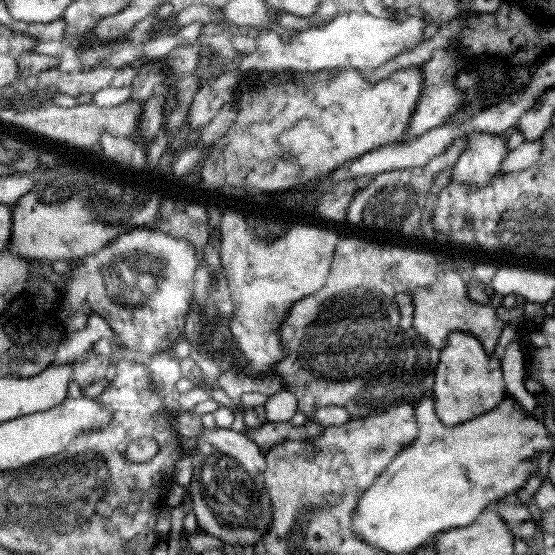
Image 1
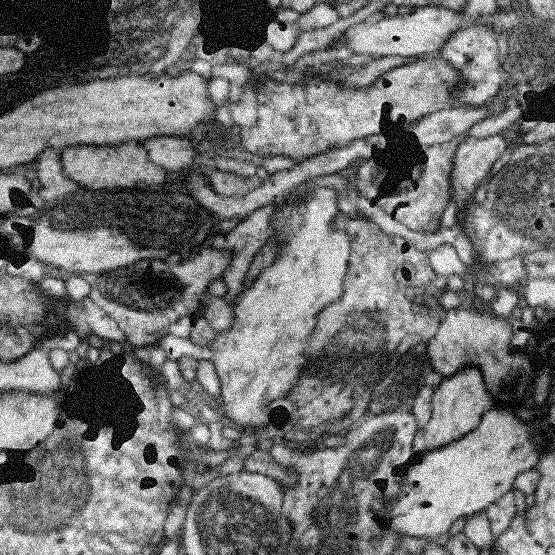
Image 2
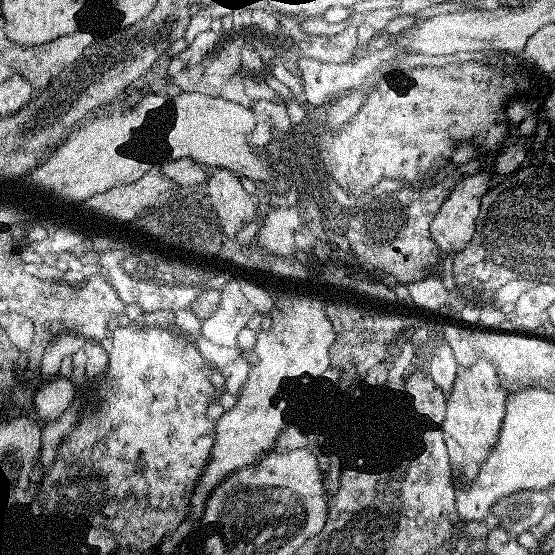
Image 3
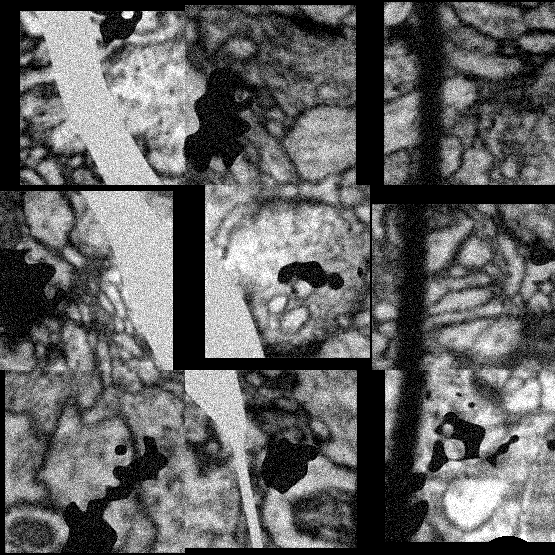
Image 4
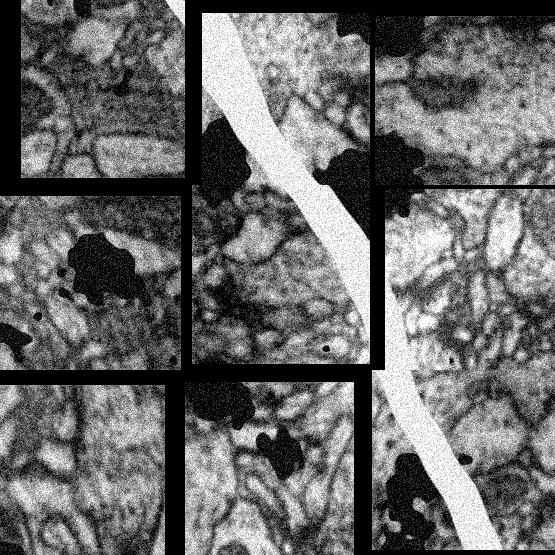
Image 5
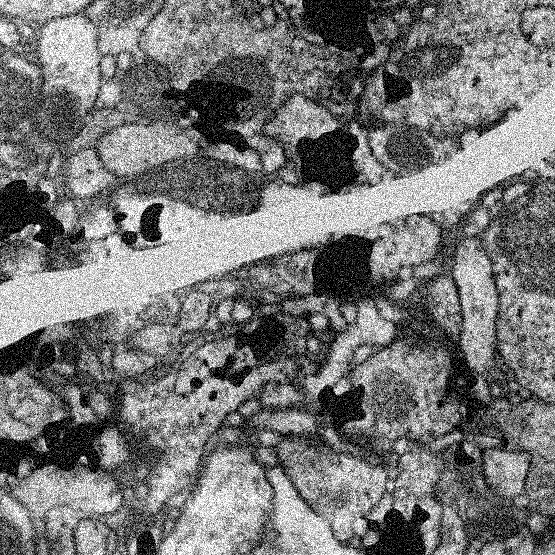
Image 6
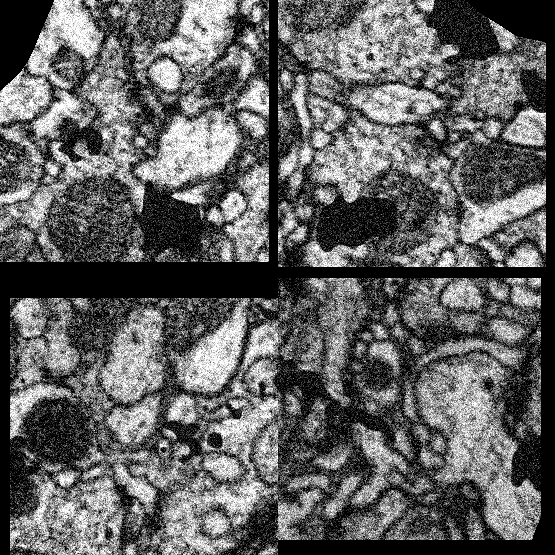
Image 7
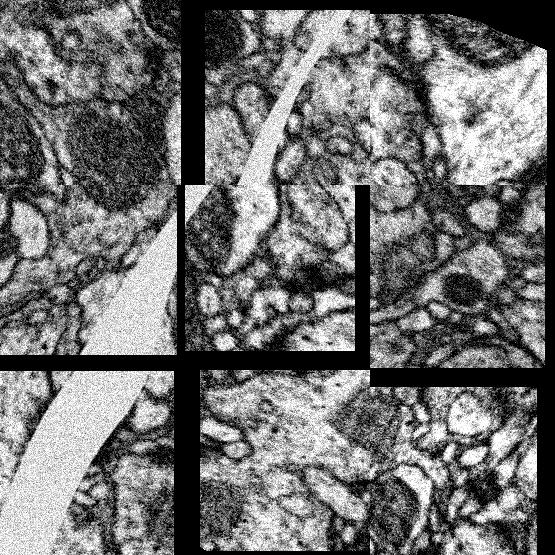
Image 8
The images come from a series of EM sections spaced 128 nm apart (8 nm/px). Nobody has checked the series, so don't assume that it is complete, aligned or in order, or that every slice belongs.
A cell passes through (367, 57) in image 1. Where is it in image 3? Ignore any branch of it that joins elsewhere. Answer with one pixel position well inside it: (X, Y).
(506, 30)

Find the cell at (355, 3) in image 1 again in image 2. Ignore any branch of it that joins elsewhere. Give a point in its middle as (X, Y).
(349, 8)

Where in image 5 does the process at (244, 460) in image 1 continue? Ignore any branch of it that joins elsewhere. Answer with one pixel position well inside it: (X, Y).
(243, 552)

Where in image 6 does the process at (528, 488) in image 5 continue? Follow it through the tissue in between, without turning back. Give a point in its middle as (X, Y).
(492, 518)

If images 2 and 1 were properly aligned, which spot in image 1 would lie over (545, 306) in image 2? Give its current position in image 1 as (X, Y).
(539, 291)

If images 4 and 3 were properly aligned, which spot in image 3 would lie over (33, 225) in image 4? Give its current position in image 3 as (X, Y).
(466, 244)

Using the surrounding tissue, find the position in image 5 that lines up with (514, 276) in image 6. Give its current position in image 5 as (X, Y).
(544, 248)

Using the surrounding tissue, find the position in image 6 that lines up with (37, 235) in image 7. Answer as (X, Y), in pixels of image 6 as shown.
(208, 47)

